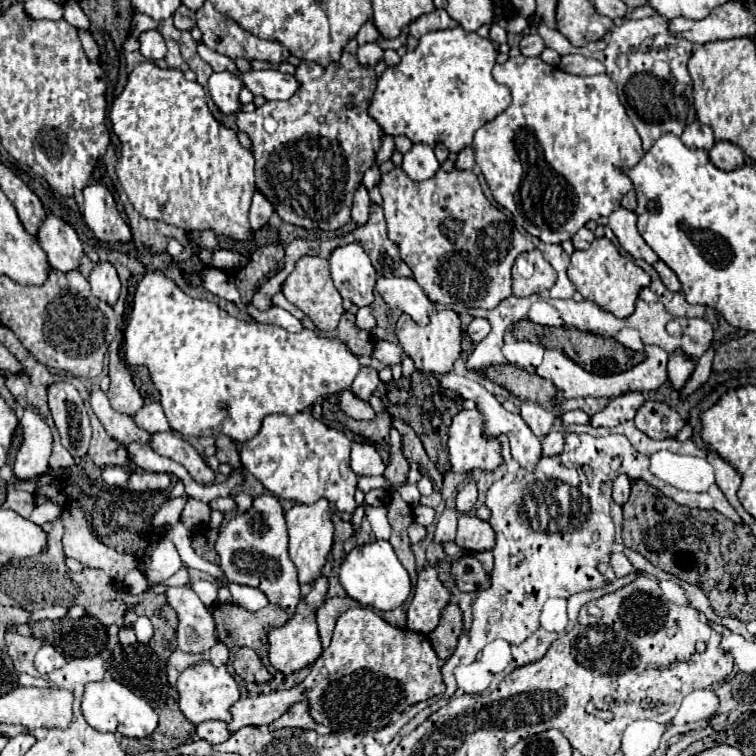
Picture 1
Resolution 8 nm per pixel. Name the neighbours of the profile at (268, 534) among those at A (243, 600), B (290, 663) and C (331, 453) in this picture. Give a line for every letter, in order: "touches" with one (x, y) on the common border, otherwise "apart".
A: touches (254, 587)
B: touches (295, 607)
C: touches (275, 496)

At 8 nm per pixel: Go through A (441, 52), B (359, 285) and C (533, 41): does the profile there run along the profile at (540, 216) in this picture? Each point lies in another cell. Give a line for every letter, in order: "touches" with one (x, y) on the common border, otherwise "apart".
A: touches (501, 111)
B: apart
C: touches (529, 56)

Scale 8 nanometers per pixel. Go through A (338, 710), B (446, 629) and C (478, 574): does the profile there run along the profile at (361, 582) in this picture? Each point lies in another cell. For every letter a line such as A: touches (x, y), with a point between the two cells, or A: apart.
A: touches (370, 607)
B: apart
C: apart

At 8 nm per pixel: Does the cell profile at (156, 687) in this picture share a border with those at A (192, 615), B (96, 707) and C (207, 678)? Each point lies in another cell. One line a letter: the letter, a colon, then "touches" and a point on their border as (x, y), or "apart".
A: touches (177, 620)
B: touches (143, 700)
C: touches (181, 710)

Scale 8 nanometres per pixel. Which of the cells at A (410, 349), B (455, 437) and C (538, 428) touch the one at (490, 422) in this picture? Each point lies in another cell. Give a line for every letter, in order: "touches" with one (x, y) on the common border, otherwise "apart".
A: touches (442, 373)
B: touches (483, 425)
C: touches (529, 426)

